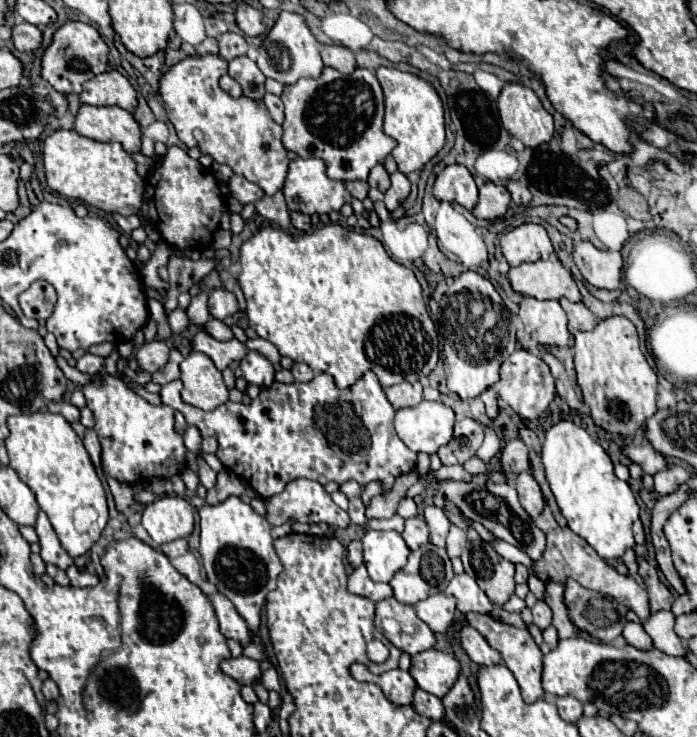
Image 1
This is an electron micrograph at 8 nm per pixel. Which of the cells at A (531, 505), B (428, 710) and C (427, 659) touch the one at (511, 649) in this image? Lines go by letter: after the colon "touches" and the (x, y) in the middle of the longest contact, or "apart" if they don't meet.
A: apart
B: apart
C: apart

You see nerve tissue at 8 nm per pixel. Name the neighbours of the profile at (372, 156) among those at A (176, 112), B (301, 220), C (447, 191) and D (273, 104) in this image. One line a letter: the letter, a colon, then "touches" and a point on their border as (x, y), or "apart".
A: touches (281, 138)
B: apart
C: apart
D: touches (283, 109)

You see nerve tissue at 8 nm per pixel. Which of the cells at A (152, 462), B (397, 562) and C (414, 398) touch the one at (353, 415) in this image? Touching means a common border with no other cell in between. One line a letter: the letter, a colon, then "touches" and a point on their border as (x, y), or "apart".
A: touches (170, 406)
B: apart
C: touches (388, 400)

